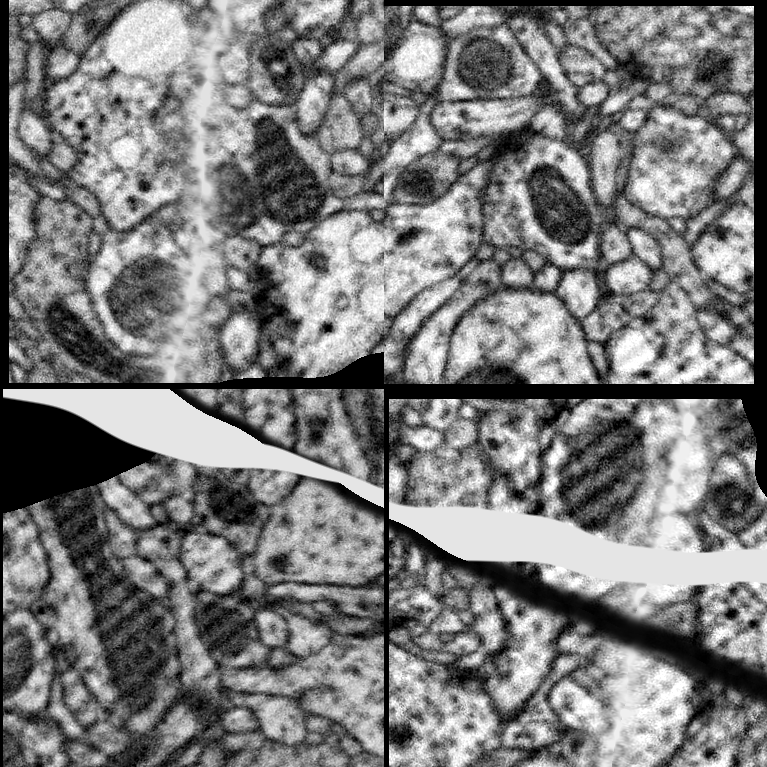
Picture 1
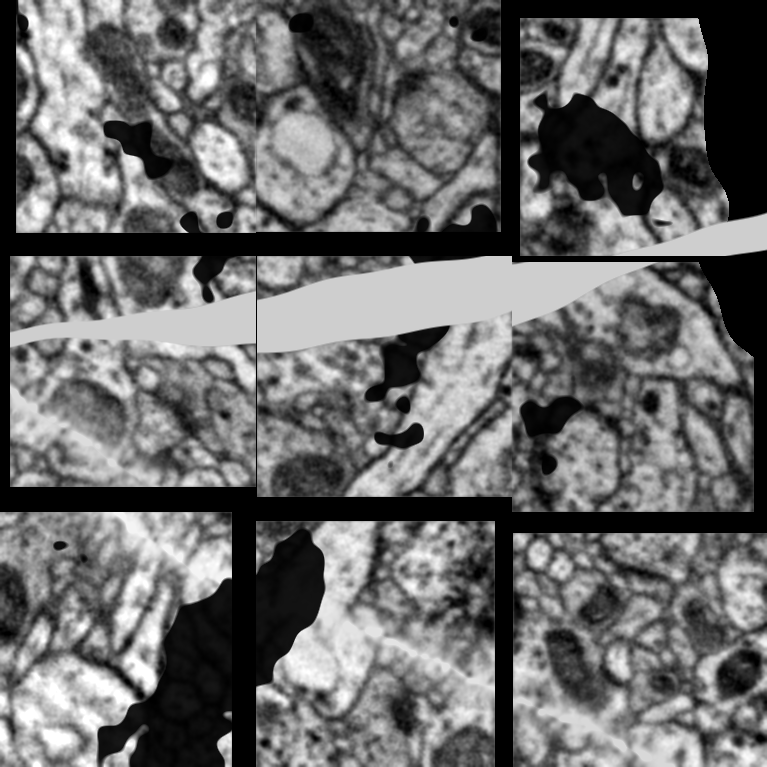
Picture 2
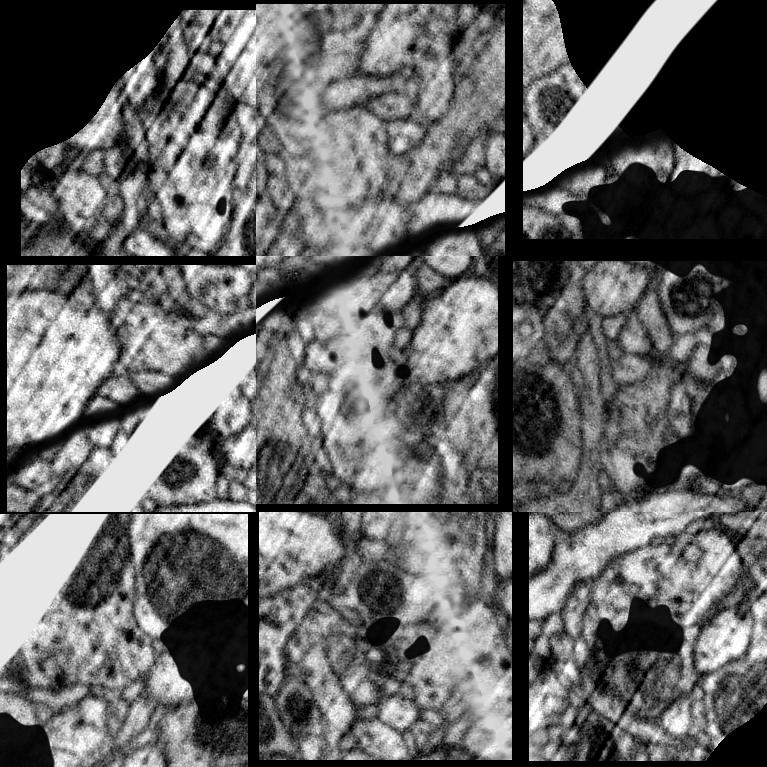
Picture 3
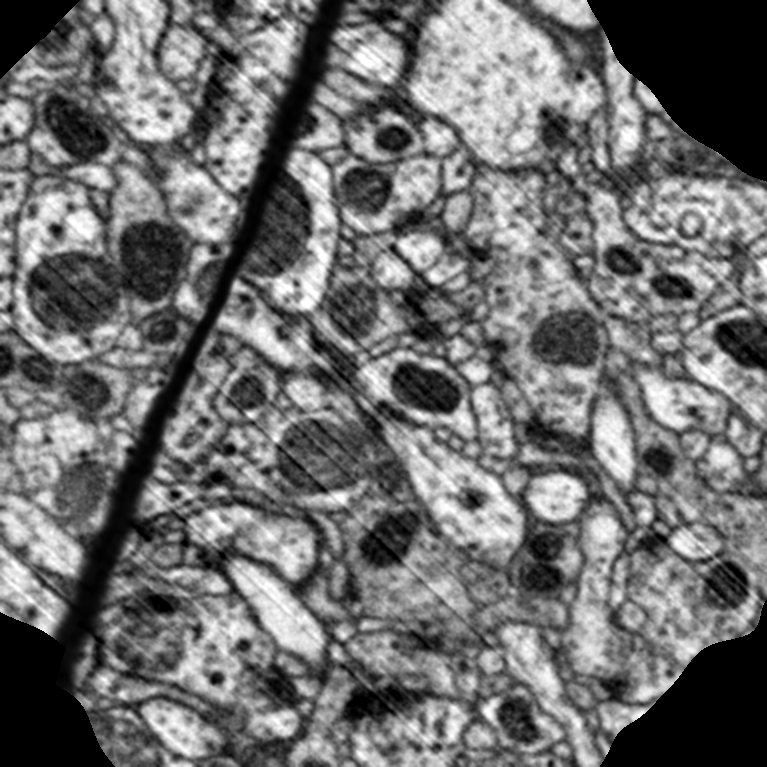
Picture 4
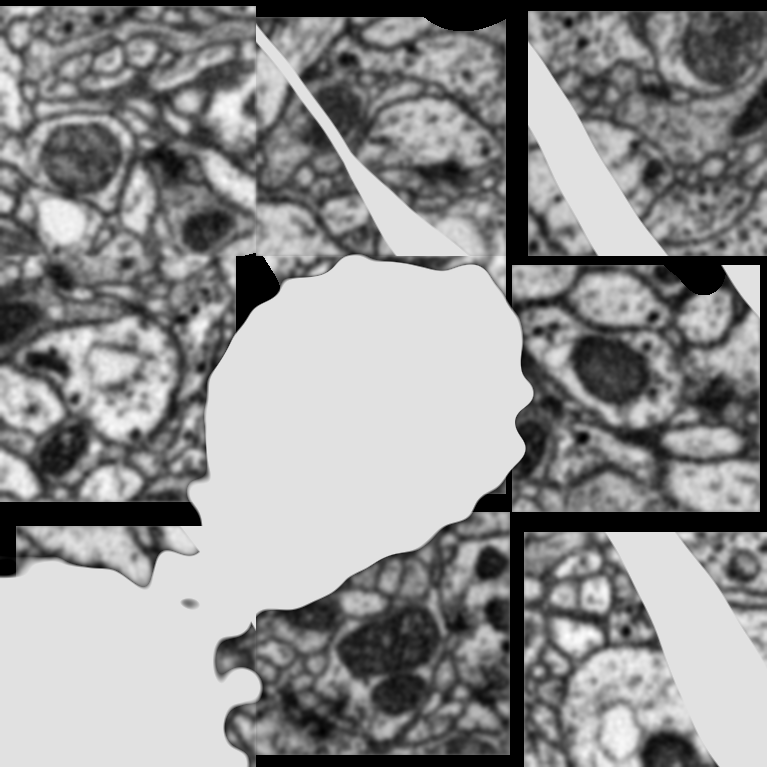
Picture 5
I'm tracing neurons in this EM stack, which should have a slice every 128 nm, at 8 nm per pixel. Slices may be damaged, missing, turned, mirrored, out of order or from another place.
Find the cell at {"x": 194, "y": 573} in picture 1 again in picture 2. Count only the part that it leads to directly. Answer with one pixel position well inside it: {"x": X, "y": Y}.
{"x": 218, "y": 155}

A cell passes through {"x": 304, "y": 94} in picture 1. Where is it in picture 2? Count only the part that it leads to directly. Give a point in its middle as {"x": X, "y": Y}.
{"x": 615, "y": 661}

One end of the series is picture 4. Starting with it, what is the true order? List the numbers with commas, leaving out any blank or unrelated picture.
4, 3, 2, 5, 1

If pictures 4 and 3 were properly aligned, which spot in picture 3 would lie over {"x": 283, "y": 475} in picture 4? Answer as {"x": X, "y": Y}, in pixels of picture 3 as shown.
{"x": 448, "y": 530}

